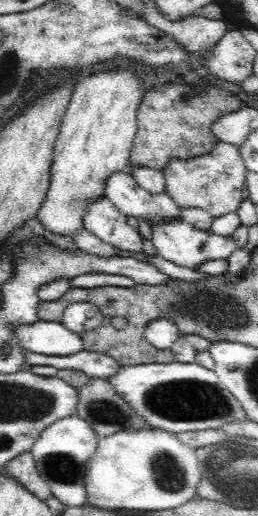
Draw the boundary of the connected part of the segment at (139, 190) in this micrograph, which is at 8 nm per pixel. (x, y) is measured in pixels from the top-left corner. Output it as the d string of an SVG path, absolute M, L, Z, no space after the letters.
M128 171L113 173L105 181L105 197L108 198L125 216L142 218L153 226L156 222L167 222L168 220L182 220L182 209L167 194L166 191L152 194L137 184Z

